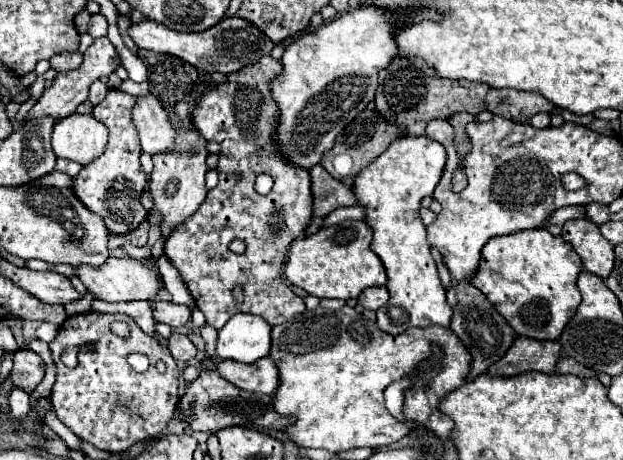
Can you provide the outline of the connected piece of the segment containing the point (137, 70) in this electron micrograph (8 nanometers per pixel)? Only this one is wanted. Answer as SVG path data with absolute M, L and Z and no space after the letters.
M113 27L113 37L109 37L109 41L119 49L119 59L121 59L121 65L127 69L129 79L135 81L135 83L145 81L145 65L143 65L143 61L123 43L117 27Z

